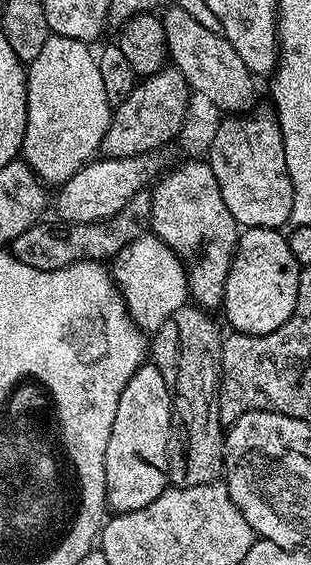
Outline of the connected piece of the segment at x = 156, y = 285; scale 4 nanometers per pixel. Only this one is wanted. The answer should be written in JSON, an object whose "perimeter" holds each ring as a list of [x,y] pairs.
{"perimeter":[[[151,232],[141,234],[116,254],[110,262],[110,273],[120,287],[128,313],[145,332],[156,331],[170,315],[189,301],[185,263]]]}

